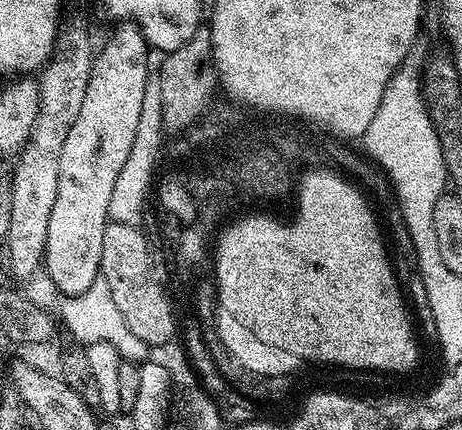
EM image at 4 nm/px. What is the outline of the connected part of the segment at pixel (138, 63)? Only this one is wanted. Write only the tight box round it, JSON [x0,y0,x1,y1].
[42,24,149,296]

